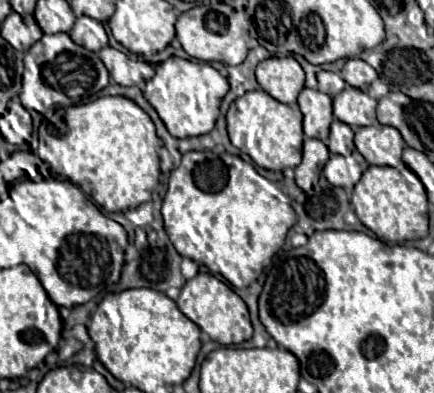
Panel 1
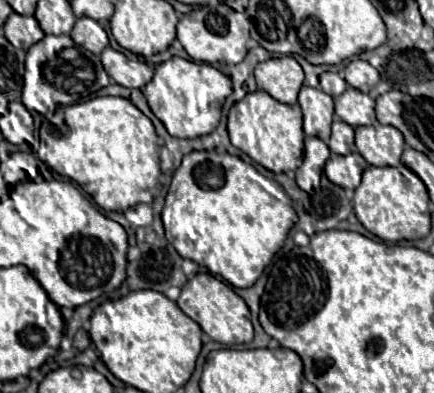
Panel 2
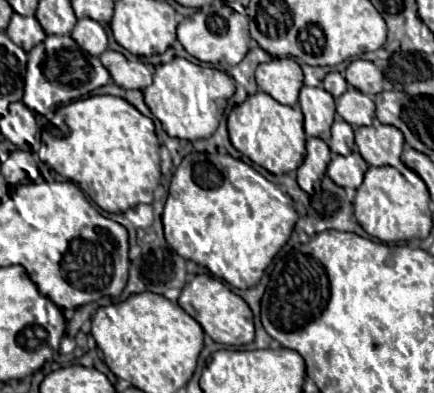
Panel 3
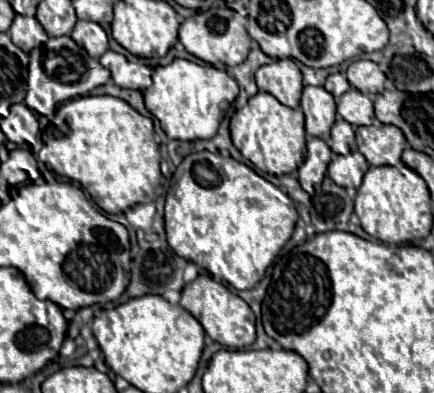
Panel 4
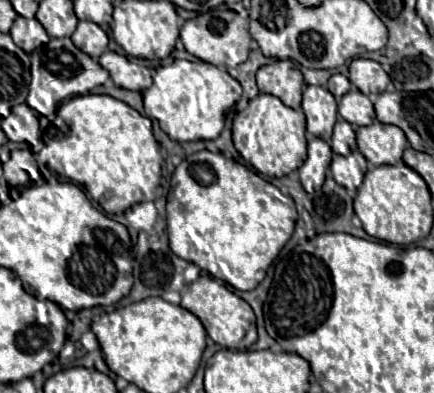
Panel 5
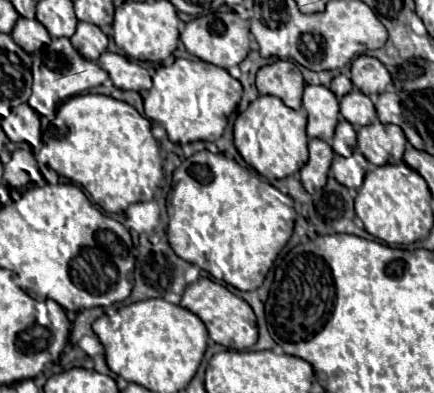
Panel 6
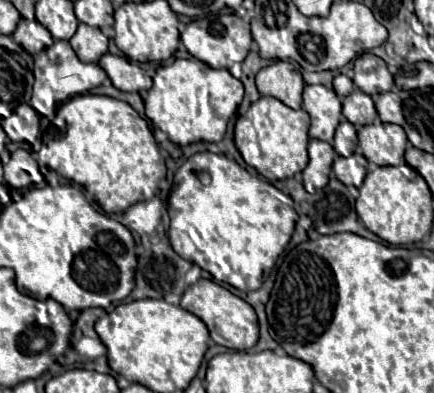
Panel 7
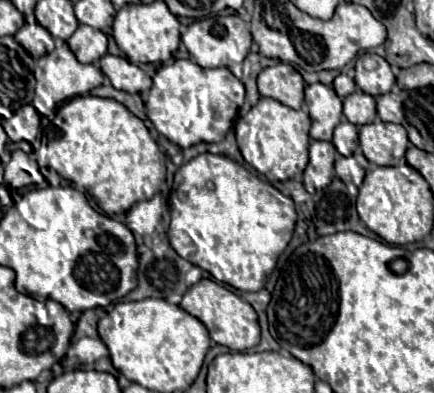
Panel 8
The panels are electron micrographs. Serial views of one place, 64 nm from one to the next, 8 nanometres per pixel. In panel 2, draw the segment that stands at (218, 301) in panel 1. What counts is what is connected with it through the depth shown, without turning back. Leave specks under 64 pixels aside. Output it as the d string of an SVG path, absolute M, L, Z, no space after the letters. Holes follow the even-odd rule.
M196 274L192 280L188 280L182 286L182 294L176 300L180 310L190 316L212 340L226 344L226 346L236 346L250 342L254 338L254 328L250 322L250 310L246 302L222 280L214 278L212 274Z

